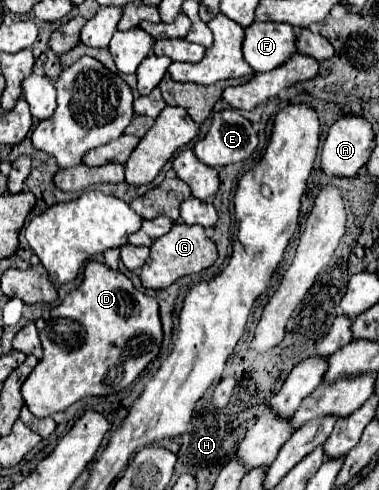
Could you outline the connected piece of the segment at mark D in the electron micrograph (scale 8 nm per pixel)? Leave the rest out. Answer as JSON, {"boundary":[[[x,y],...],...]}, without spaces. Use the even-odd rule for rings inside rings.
{"boundary":[[[97,261],[87,263],[83,283],[51,311],[51,319],[47,321],[39,337],[43,345],[43,359],[21,387],[25,405],[39,419],[65,411],[83,397],[107,397],[123,391],[147,369],[147,365],[159,355],[163,345],[157,301],[135,289],[125,273],[113,271],[105,263]]]}

